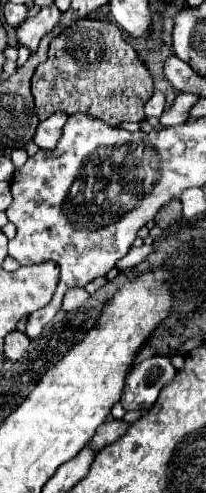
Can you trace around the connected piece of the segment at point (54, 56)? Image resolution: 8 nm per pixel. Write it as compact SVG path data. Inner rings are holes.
M78 19L50 41L48 61L40 63L32 77L32 95L38 113L64 111L86 113L118 127L122 121L142 121L144 103L152 97L154 85L148 69L136 51L124 41L122 31L100 19Z

